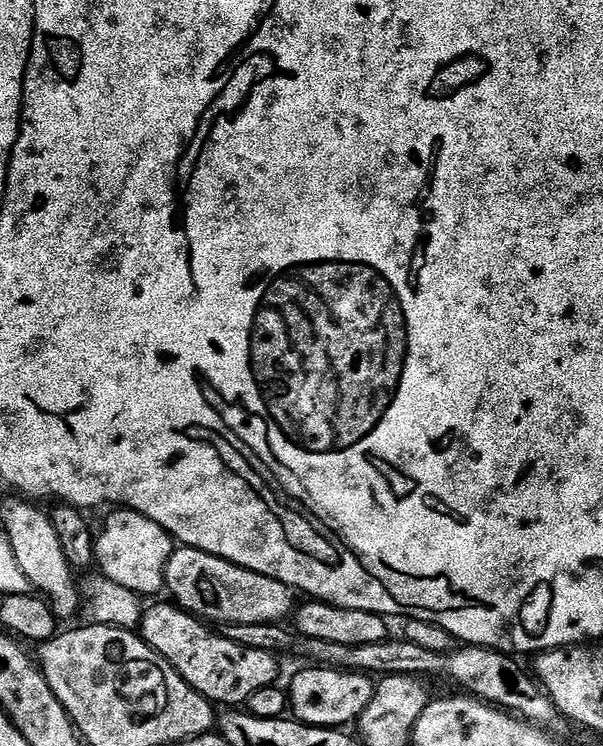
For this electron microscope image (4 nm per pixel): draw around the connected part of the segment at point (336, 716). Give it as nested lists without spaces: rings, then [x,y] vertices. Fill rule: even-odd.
[[[304,666],[289,684],[286,684],[288,693],[288,707],[291,715],[301,724],[308,724],[311,728],[335,728],[343,729],[344,724],[359,721],[360,715],[370,706],[374,680],[371,675],[359,671],[339,671],[335,668],[321,666]]]

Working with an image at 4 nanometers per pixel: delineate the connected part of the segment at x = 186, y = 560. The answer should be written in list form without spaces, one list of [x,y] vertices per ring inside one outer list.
[[[177,547],[164,568],[166,592],[185,612],[213,625],[273,624],[291,613],[293,589],[266,574],[246,570],[197,548]]]

